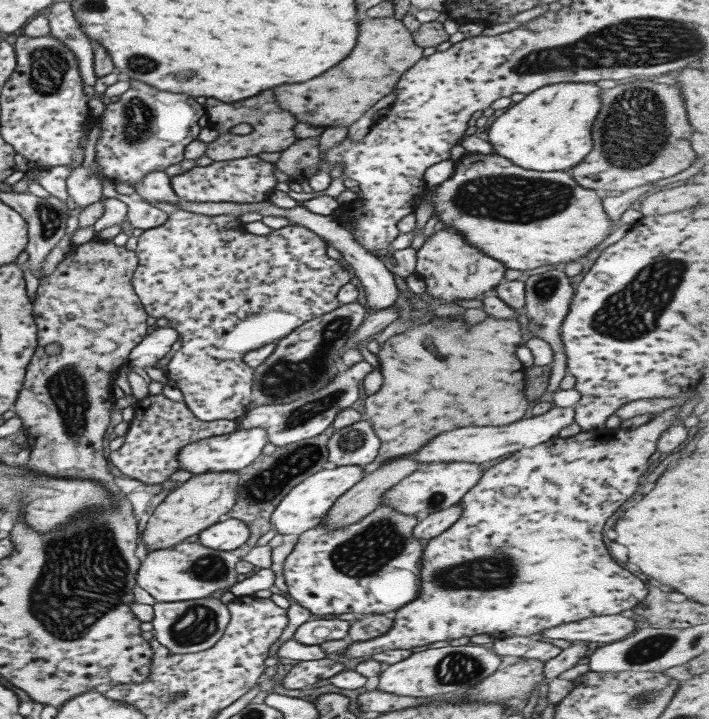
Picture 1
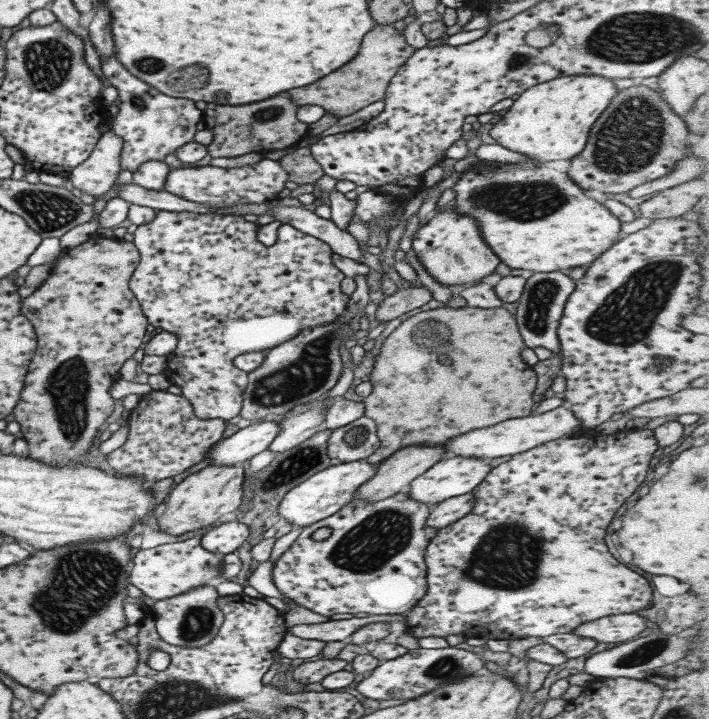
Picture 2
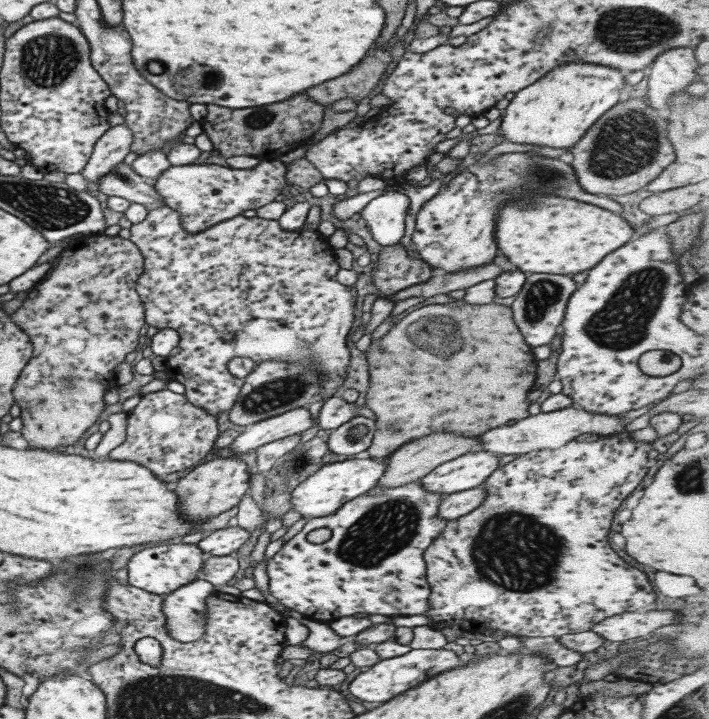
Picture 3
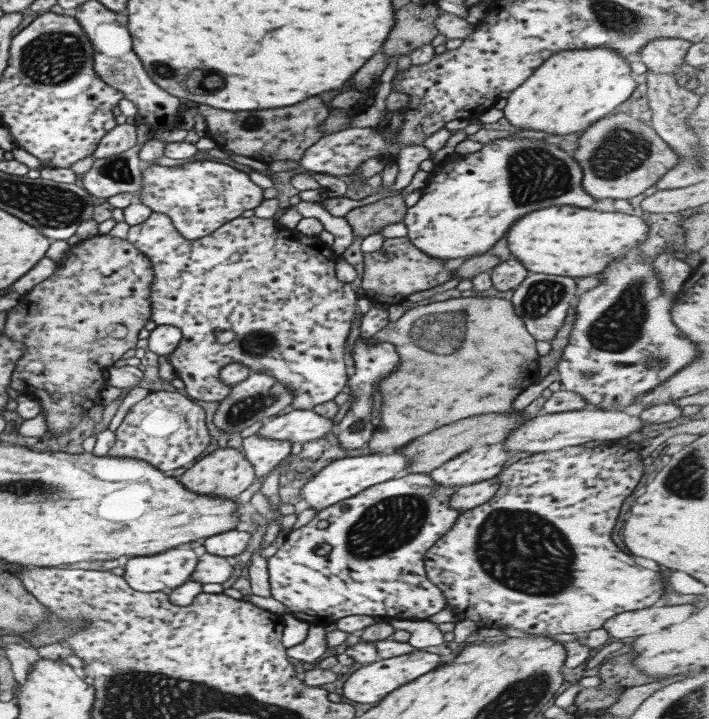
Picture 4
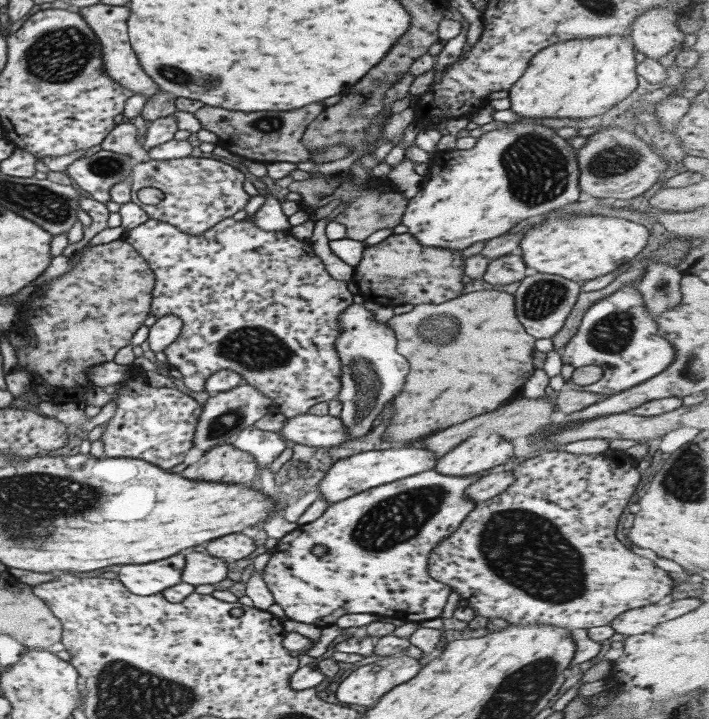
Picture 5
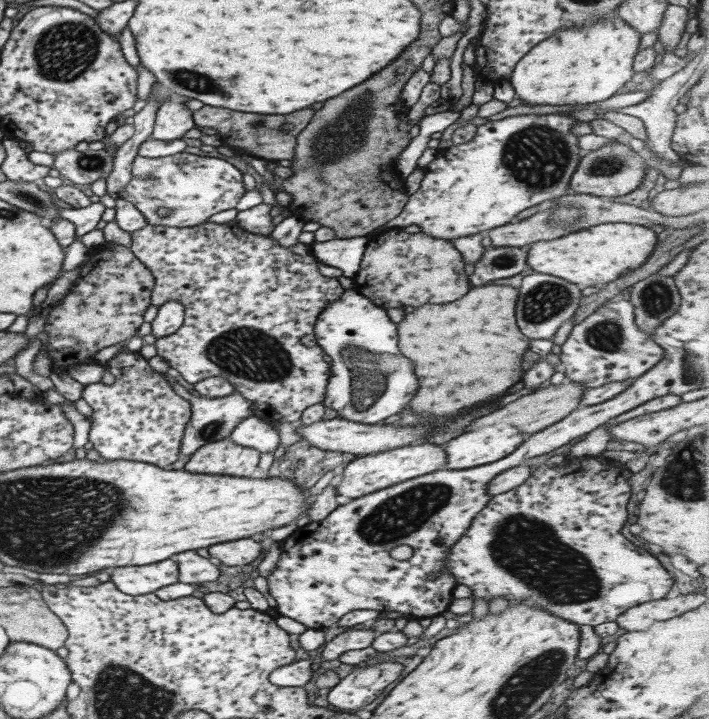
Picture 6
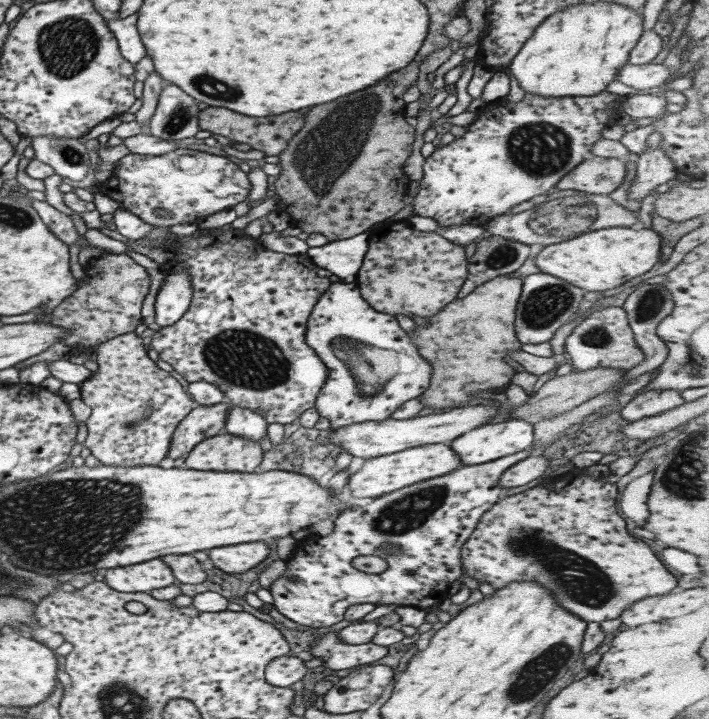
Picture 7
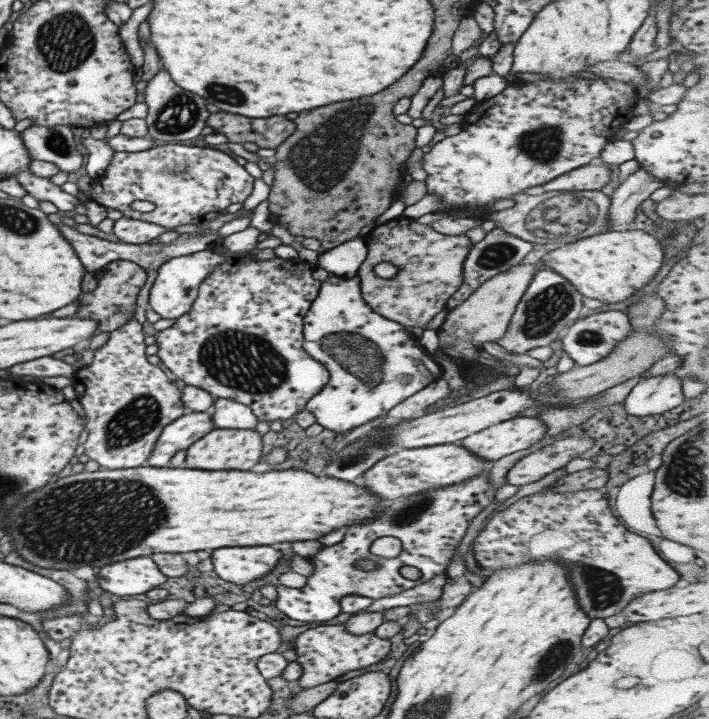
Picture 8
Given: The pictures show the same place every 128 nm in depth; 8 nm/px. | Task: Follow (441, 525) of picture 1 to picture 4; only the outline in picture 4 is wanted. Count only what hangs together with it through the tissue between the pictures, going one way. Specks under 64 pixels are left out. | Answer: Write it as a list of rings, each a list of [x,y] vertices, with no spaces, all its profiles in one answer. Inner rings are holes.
[[[495,477],[475,484],[456,487],[450,496],[449,506],[462,513],[487,502],[497,489],[498,482]]]

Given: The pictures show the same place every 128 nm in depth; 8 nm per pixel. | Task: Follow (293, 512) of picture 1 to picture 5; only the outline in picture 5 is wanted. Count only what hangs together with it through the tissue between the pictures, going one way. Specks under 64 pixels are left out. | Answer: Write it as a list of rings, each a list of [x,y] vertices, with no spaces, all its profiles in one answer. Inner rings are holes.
[[[417,445],[398,447],[397,450],[369,450],[352,454],[347,458],[338,459],[329,467],[329,470],[326,470],[326,473],[317,484],[318,498],[330,503],[345,500],[345,498],[364,490],[434,468],[435,460],[433,452],[423,450]]]

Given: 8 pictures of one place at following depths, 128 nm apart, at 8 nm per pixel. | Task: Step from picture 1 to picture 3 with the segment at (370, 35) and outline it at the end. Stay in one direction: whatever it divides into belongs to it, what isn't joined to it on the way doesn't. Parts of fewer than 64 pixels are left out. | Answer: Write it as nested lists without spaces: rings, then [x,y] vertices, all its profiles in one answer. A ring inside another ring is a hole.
[[[385,46],[371,48],[365,58],[347,74],[333,78],[329,82],[323,82],[319,86],[313,86],[307,90],[307,96],[321,106],[332,104],[339,98],[349,98],[355,103],[365,98],[371,89],[377,84],[379,77],[391,60],[390,49]]]

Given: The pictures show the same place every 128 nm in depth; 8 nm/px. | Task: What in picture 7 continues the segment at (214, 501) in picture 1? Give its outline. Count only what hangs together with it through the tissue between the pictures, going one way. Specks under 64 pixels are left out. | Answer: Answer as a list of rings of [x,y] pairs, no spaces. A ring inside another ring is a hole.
[[[221,432],[195,444],[184,460],[183,468],[252,473],[262,455],[258,442]]]

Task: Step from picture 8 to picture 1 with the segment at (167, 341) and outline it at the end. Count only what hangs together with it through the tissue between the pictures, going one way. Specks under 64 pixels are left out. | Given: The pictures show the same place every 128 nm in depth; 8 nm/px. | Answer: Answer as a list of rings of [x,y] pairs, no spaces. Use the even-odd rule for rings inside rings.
[[[177,208],[174,210],[169,209],[167,213],[166,221],[162,225],[144,230],[137,236],[134,253],[138,261],[130,280],[131,286],[138,296],[139,303],[143,306],[147,317],[154,319],[166,318],[171,329],[181,339],[181,348],[173,353],[164,371],[168,382],[180,390],[183,402],[193,413],[193,416],[203,422],[225,419],[245,420],[248,417],[247,407],[250,399],[250,386],[253,382],[253,369],[245,365],[245,362],[242,361],[242,356],[251,350],[265,346],[265,344],[275,344],[281,338],[288,336],[297,326],[335,311],[335,308],[340,306],[336,299],[338,290],[344,284],[349,283],[351,275],[348,271],[342,269],[337,261],[325,255],[327,243],[304,226],[283,223],[281,227],[273,229],[271,233],[259,236],[245,231],[243,223],[239,221],[236,215],[205,216],[204,214],[193,214],[193,212]]]

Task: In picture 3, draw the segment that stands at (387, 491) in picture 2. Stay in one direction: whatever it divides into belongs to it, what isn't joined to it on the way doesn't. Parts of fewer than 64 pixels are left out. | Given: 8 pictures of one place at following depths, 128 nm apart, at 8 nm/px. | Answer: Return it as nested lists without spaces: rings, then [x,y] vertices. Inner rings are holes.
[[[429,434],[425,438],[407,442],[407,444],[397,448],[386,460],[386,469],[382,477],[378,479],[377,485],[380,487],[396,487],[407,484],[408,482],[419,481],[430,470],[439,466],[442,462],[449,462],[462,454],[472,451],[471,448],[477,447],[475,438],[465,438],[465,436],[455,436],[455,434]]]

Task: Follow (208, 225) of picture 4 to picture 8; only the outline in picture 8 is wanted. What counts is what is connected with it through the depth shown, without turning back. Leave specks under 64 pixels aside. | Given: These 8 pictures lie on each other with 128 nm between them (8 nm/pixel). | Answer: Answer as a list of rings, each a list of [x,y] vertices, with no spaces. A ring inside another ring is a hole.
[[[168,143],[139,152],[114,152],[104,173],[93,180],[87,198],[105,209],[120,210],[127,218],[170,230],[189,223],[203,223],[221,215],[229,204],[242,203],[251,192],[253,180],[222,151]],[[135,200],[147,200],[155,208],[145,213],[132,210],[129,206]]]

